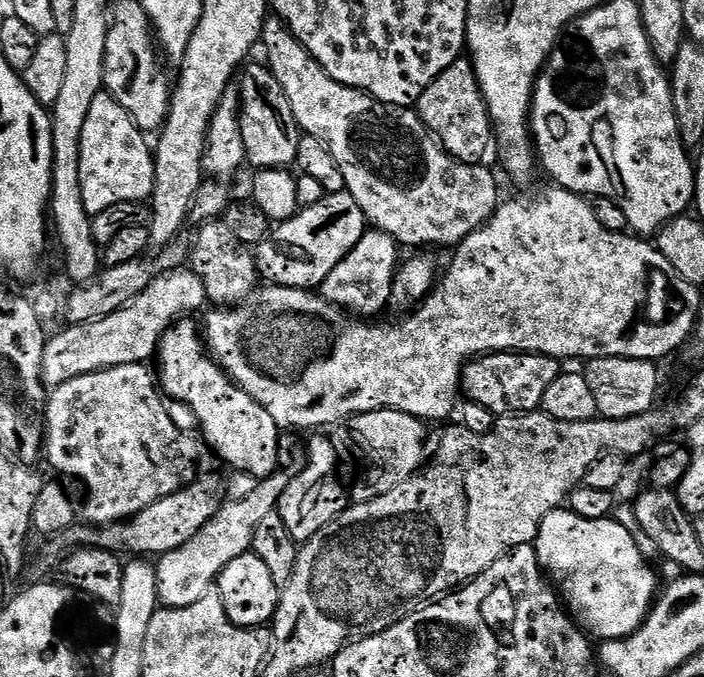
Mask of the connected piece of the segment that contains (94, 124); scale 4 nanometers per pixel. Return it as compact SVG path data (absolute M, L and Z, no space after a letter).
M103 90L97 94L90 106L90 114L86 114L86 126L82 126L82 158L78 162L82 202L89 216L102 214L102 210L115 204L140 204L151 197L154 190L156 161L148 140L149 137L140 131L140 127L132 121L130 114L126 114L126 110L118 106L113 96Z

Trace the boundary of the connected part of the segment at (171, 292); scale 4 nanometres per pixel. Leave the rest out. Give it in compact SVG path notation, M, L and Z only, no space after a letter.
M187 267L175 268L173 272L164 272L154 282L150 282L150 286L146 286L146 290L142 294L138 294L138 298L134 298L126 306L114 310L114 314L101 320L92 320L89 324L73 324L65 327L65 332L58 333L48 345L45 343L42 348L44 357L38 369L39 379L45 389L51 390L82 374L90 374L103 368L151 361L151 356L153 359L157 355L165 330L172 327L177 320L196 314L192 312L198 311L207 300L208 295L202 282Z

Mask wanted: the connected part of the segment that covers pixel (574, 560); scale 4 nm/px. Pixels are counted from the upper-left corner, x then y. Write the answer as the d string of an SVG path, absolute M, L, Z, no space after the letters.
M557 510L546 514L546 518L540 523L534 547L541 569L550 577L572 619L589 637L600 642L617 640L640 629L658 595L658 576L655 571L652 573L653 565L639 552L631 532L618 521L613 518L587 520L571 510Z

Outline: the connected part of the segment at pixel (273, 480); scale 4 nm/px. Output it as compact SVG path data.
M277 470L273 476L268 476L259 481L255 490L245 500L225 503L218 510L218 514L214 514L214 518L210 518L210 522L206 526L202 526L202 530L198 530L198 534L194 534L194 538L190 538L190 542L178 546L178 550L170 550L159 557L155 561L154 567L160 604L166 608L194 606L194 602L198 602L213 591L222 570L226 566L230 566L230 562L234 562L234 558L245 555L251 549L254 530L258 530L258 522L262 522L262 518L266 518L266 514L270 514L274 510L274 505L279 501L280 494L286 490L289 479L289 473L286 474L284 470Z

